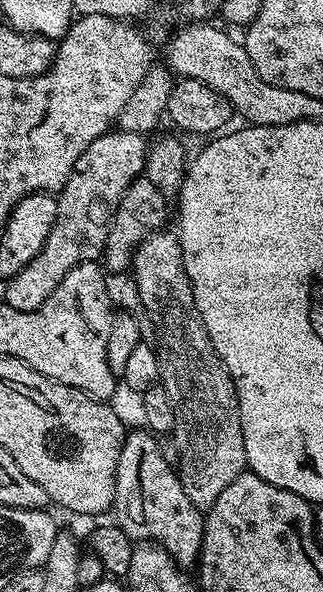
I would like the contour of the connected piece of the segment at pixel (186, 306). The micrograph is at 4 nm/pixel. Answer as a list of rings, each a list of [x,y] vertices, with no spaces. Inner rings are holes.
[[[160,231],[146,237],[144,241],[135,250],[135,259],[133,262],[133,274],[135,273],[135,281],[139,284],[138,300],[147,311],[155,312],[155,333],[159,336],[158,355],[159,355],[159,375],[163,390],[169,395],[169,403],[171,409],[175,412],[175,428],[173,430],[173,438],[179,444],[179,465],[177,461],[177,472],[179,474],[179,482],[185,487],[185,495],[189,495],[189,499],[193,503],[193,507],[197,507],[200,511],[206,511],[213,507],[213,503],[217,503],[217,495],[221,495],[221,491],[225,491],[225,487],[229,487],[229,483],[233,483],[233,479],[237,479],[237,475],[241,475],[247,469],[247,456],[245,455],[245,439],[241,431],[241,419],[239,418],[239,400],[235,398],[235,384],[231,381],[229,371],[225,367],[225,363],[217,355],[217,351],[213,347],[213,343],[209,339],[209,331],[205,327],[205,323],[201,319],[201,315],[195,310],[195,296],[193,295],[193,287],[189,275],[185,271],[185,263],[183,262],[183,249],[179,245],[178,236],[174,232]]]

